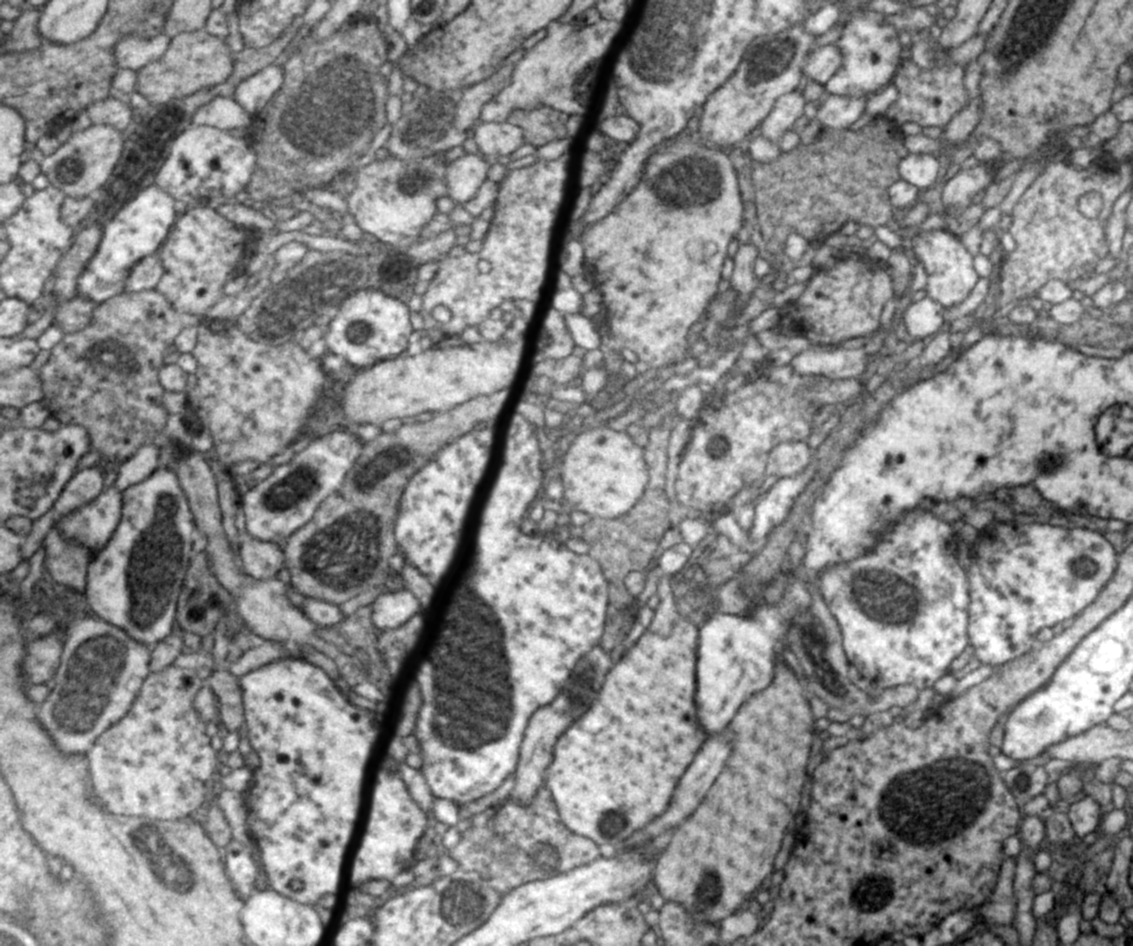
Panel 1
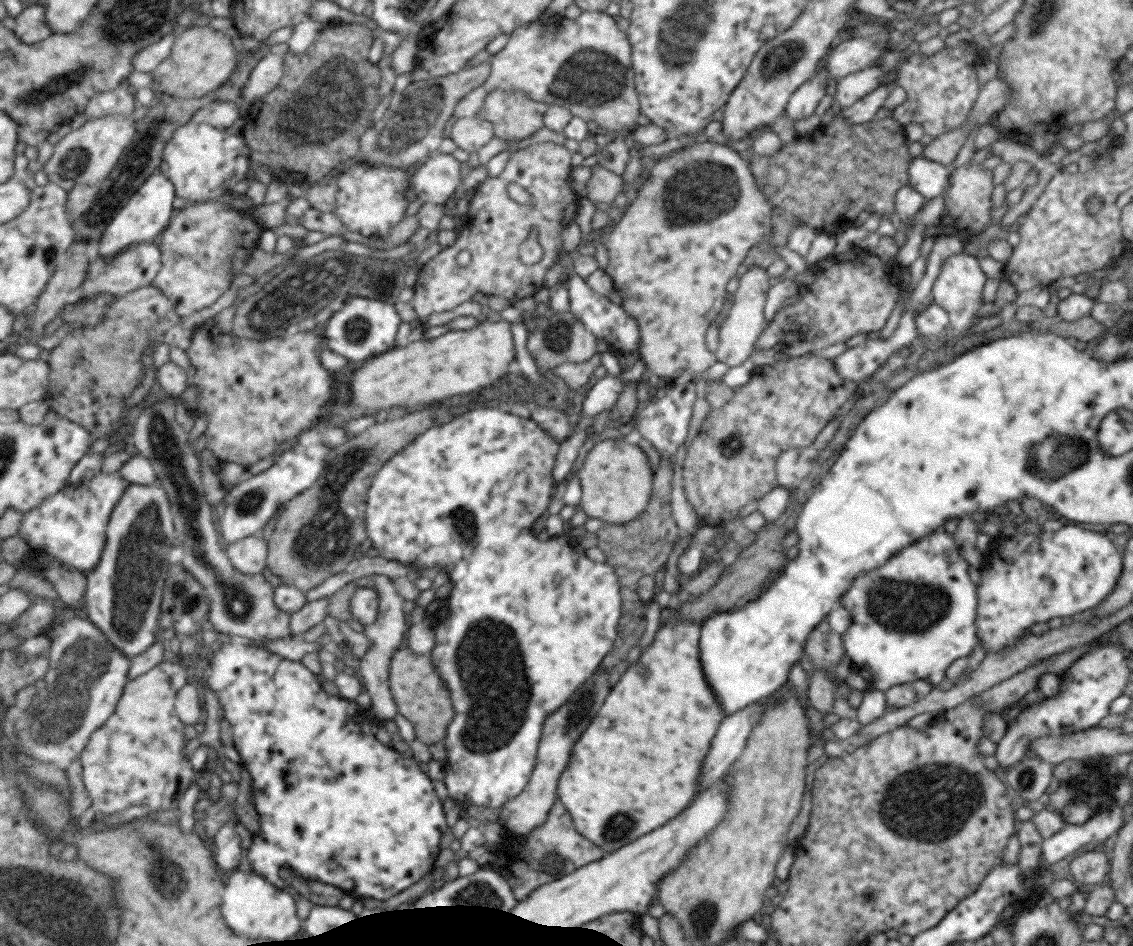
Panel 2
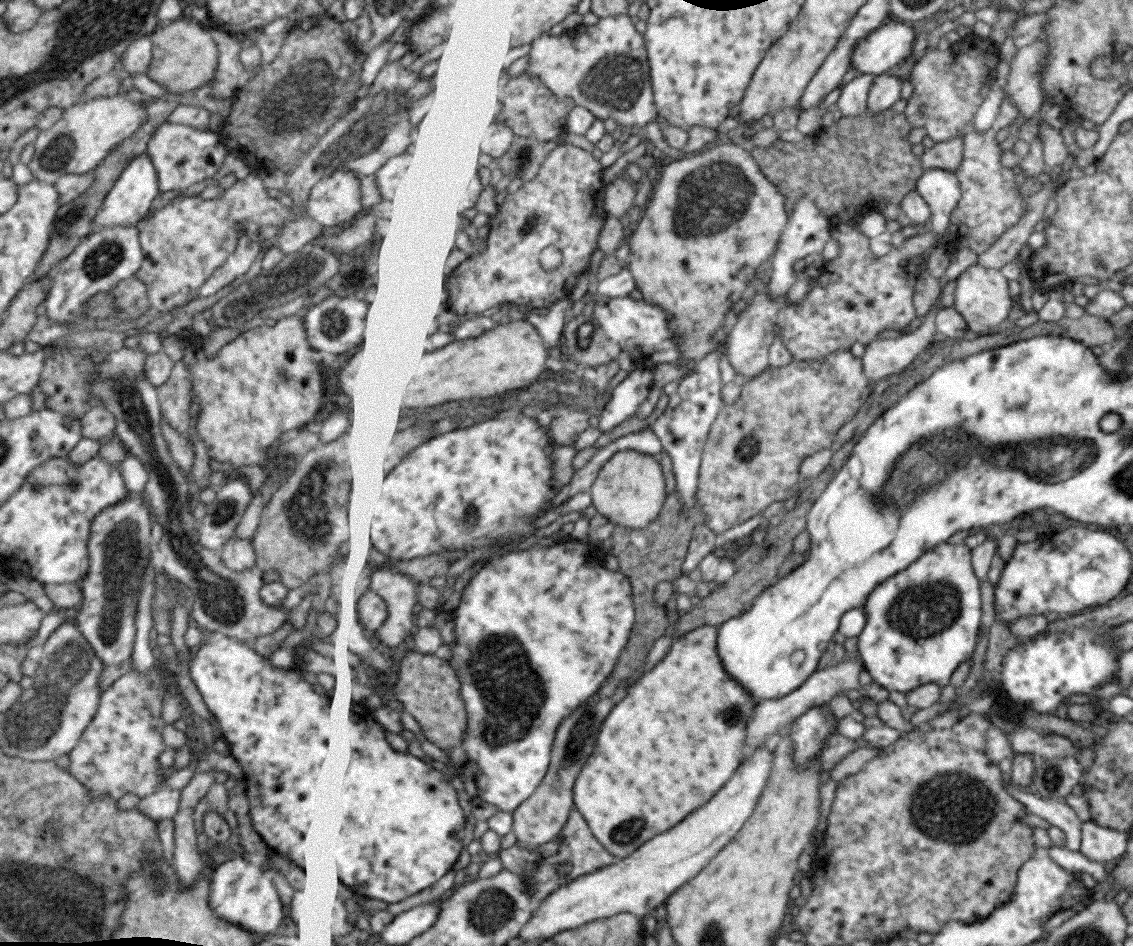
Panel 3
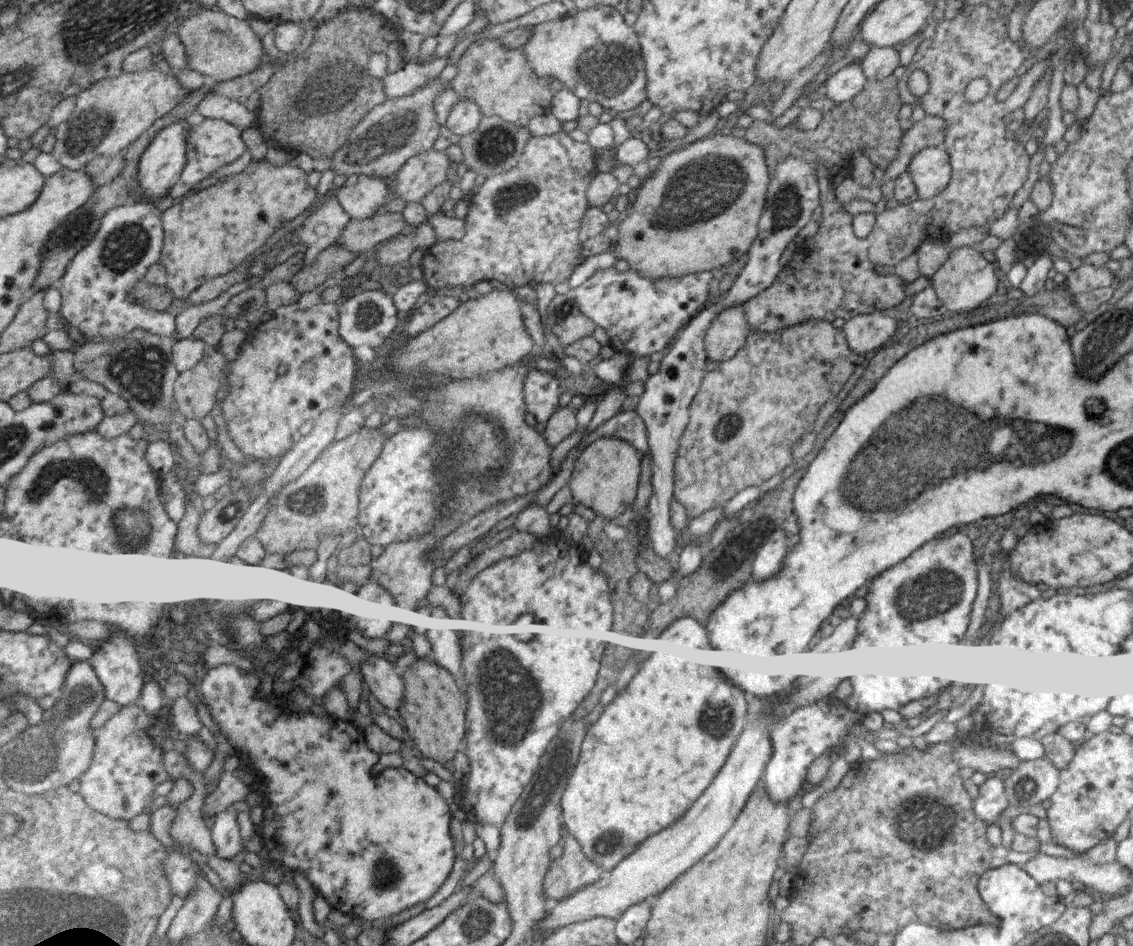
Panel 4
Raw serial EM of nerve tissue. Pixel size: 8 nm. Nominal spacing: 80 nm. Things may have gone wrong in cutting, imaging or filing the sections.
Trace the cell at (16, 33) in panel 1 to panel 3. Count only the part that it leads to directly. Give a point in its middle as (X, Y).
(22, 14)

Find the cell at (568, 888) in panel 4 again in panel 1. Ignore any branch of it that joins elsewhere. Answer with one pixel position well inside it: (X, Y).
(513, 844)

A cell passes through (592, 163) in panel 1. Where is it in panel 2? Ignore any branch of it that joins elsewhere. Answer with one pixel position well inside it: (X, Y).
(603, 187)

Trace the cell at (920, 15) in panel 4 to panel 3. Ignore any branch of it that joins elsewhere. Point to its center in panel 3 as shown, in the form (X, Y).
(877, 52)

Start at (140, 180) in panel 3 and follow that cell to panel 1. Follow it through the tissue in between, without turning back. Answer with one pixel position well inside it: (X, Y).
(141, 229)

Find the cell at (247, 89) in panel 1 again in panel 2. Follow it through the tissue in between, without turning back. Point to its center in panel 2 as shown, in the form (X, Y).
(268, 75)

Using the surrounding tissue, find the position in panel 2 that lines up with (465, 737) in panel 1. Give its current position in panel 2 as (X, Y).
(483, 743)

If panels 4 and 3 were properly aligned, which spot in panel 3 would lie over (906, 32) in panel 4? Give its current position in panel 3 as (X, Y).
(911, 58)

